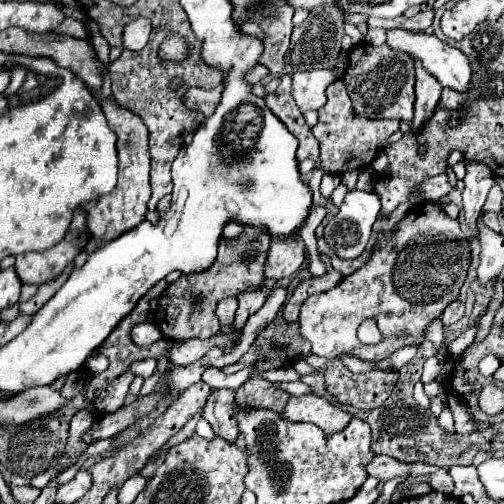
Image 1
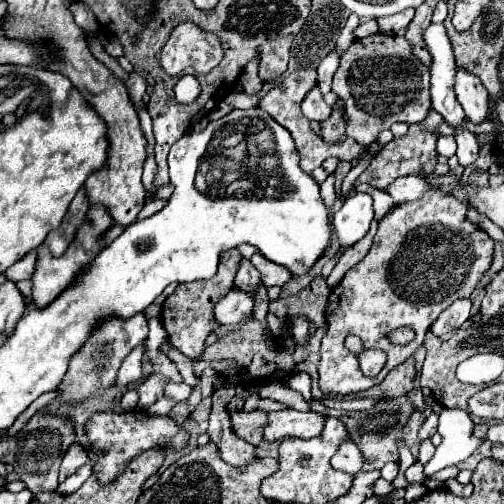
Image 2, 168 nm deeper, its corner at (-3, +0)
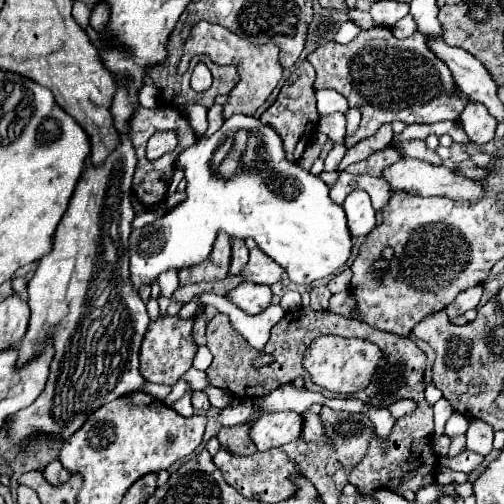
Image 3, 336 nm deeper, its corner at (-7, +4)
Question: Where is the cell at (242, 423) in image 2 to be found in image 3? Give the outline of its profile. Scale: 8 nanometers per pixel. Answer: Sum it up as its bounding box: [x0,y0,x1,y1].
[218,425,256,455]

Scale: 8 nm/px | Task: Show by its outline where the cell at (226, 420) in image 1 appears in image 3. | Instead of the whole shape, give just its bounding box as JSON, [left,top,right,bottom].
[214,449,302,503]

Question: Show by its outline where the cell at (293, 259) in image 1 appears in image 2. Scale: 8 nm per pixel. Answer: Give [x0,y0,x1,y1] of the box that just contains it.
[250,253,292,287]

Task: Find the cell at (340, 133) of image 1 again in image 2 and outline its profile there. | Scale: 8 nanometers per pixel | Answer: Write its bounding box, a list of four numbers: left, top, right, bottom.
[320,99,346,143]

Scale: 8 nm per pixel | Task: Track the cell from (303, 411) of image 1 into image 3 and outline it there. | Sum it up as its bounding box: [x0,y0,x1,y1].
[250,411,302,451]

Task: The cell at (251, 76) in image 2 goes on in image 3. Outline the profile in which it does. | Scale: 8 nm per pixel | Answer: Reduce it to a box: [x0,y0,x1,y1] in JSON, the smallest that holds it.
[178,21,282,119]

